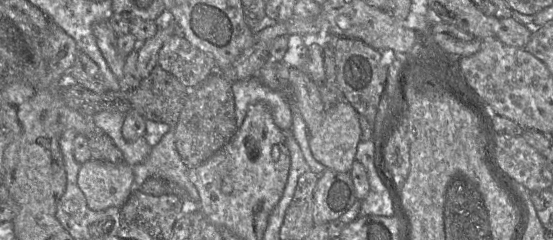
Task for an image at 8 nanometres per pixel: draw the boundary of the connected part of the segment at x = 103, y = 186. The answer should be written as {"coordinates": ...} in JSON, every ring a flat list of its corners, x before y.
{"coordinates":[[89,160,80,167,77,183,89,209,122,208,132,194,134,174,128,164]]}

